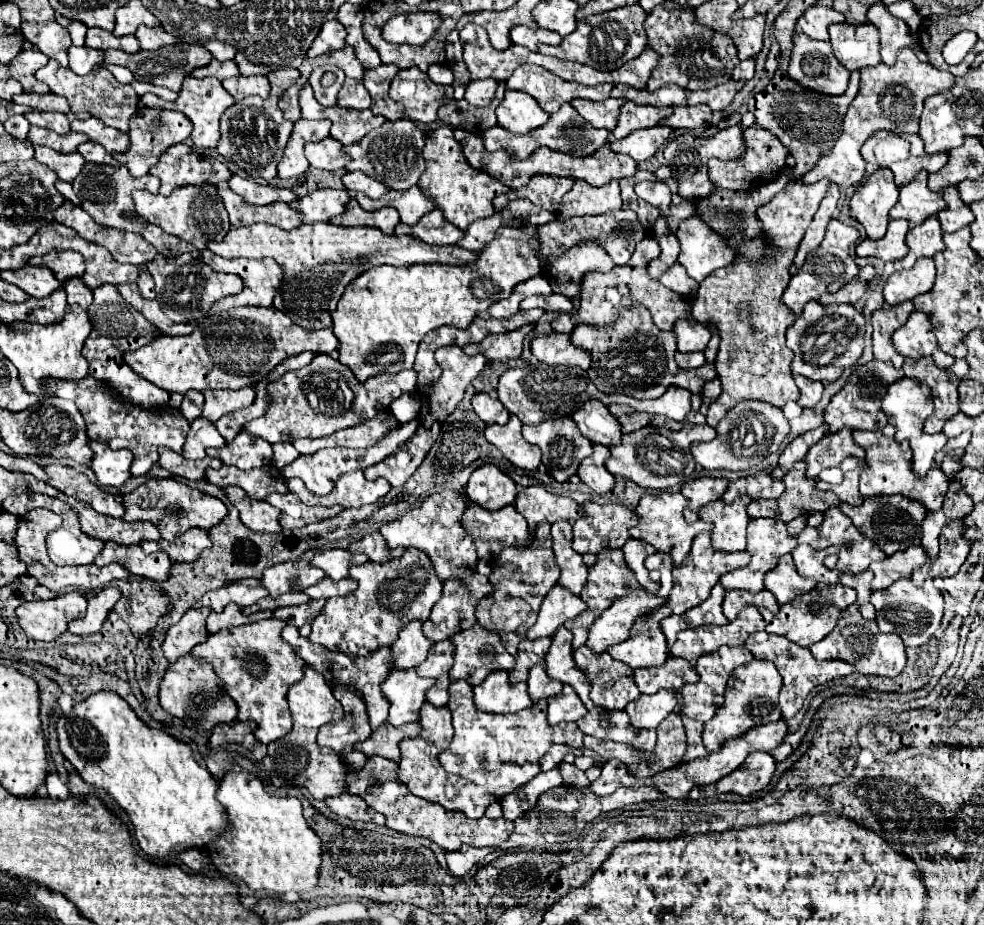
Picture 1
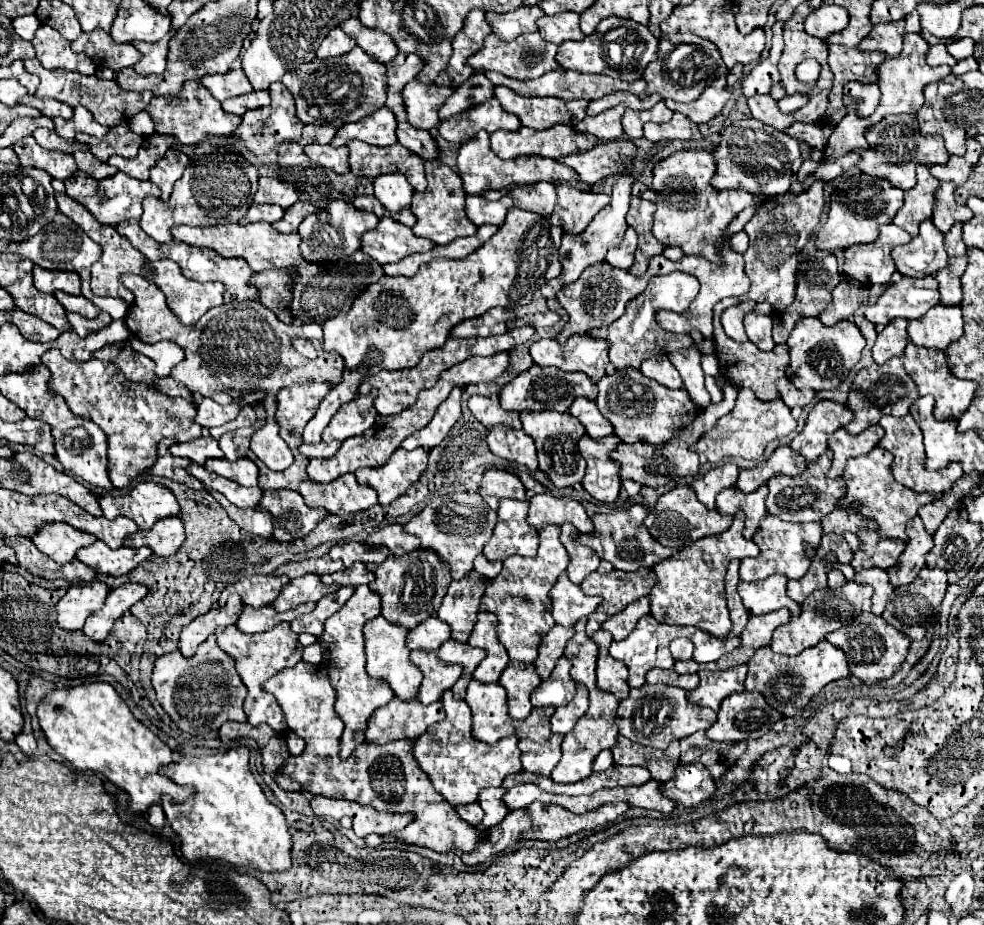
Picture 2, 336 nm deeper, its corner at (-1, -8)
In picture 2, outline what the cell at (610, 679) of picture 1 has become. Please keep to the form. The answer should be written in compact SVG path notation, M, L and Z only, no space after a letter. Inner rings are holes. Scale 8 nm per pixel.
M599 629L593 633L593 641L599 645L599 659L597 659L597 687L601 691L613 693L619 701L629 695L629 685L627 685L627 667L625 663L613 659L609 655L609 645L613 641L611 633L605 633Z

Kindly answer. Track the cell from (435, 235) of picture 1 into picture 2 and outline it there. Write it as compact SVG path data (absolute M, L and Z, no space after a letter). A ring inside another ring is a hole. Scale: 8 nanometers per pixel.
M385 217L379 225L367 231L361 237L361 251L373 257L379 265L397 263L407 255L431 251L433 241L425 241L423 237L415 237L409 227Z

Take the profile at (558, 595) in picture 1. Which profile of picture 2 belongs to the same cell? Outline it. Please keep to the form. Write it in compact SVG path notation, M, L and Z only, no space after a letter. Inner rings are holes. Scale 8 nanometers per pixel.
M567 573L559 575L549 597L553 601L553 619L563 627L573 627L581 617L589 617L603 601L599 595L585 595L579 585L569 581Z

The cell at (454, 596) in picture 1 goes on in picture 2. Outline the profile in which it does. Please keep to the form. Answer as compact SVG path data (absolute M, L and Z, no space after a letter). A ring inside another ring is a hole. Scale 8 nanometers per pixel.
M471 571L461 581L453 581L449 585L449 591L443 599L443 605L439 607L437 615L451 625L451 637L459 643L467 643L475 617L479 611L481 595L485 593L485 577Z

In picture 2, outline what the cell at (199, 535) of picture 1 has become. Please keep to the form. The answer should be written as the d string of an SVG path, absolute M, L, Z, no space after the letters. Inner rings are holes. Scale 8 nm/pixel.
M165 517L153 525L153 529L141 531L145 545L159 557L173 555L185 541L183 521L179 517Z

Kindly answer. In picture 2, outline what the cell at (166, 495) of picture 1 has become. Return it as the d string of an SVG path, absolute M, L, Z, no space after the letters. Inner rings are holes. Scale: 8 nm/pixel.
M141 481L127 495L97 497L105 519L125 515L137 523L139 529L151 529L163 517L179 515L179 503L173 493L153 481Z

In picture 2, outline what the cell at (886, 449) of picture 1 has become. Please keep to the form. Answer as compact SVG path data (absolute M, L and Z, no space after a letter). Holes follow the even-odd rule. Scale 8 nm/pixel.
M905 415L905 417L883 417L879 421L879 425L885 429L885 437L879 441L879 445L883 449L889 449L893 455L895 455L895 461L891 465L893 469L893 475L895 479L913 489L913 491L927 491L927 493L945 493L951 489L951 485L963 475L963 469L959 463L953 463L953 465L947 465L937 471L927 471L925 469L925 451L923 451L923 435L921 435L921 429L919 425L915 423L915 419L911 415Z

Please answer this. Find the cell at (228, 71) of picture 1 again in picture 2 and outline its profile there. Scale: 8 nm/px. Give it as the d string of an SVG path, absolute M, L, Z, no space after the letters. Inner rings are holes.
M239 61L235 63L235 67L229 73L203 77L201 83L219 101L225 101L225 99L231 99L231 97L239 97L239 95L245 95L245 93L251 93L253 91L253 87L251 87L249 79L245 77L245 71L241 69L241 63Z

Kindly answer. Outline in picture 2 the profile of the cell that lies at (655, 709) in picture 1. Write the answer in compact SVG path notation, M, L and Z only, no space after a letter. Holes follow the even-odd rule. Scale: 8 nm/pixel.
M643 685L639 689L631 689L629 697L625 701L619 701L617 727L623 737L635 743L655 749L667 749L675 739L689 737L695 731L707 731L713 725L715 717L715 711L689 703L685 689L669 685Z

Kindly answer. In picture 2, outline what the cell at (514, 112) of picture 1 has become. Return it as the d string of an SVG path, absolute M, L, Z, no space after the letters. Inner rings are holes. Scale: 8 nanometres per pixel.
M491 97L489 101L475 105L473 109L467 109L465 113L459 113L457 117L449 117L449 119L441 121L439 133L445 141L463 145L465 141L473 139L481 129L485 129L487 133L495 133L497 129L515 131L519 127L521 127L519 119L515 115L509 115L507 111L503 111L499 101L495 97Z

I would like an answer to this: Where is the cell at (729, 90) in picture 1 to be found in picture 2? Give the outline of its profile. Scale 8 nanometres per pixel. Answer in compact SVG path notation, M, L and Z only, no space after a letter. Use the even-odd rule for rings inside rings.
M725 77L713 81L713 85L709 85L701 97L693 103L675 103L671 99L667 99L667 107L671 111L679 111L679 113L685 113L685 117L689 117L689 121L693 121L695 125L701 125L701 123L707 123L709 119L713 119L721 109L723 105L727 103L727 99L731 97L731 91L727 87L727 81Z

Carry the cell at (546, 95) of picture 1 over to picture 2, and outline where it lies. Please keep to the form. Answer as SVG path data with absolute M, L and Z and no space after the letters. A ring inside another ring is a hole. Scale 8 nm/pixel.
M495 87L495 95L507 113L519 117L531 129L549 129L557 123L573 125L585 117L587 101L561 101L557 97L523 97L507 87Z

